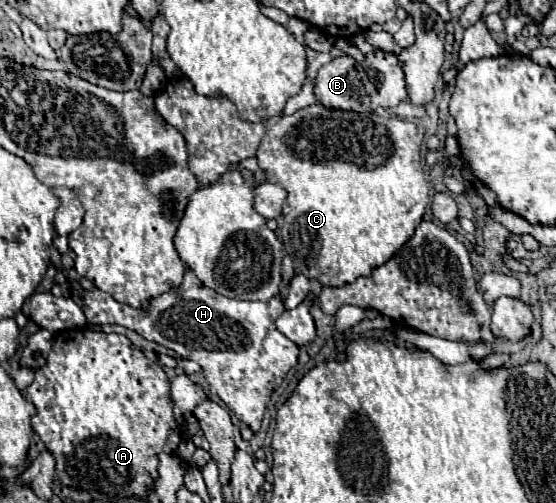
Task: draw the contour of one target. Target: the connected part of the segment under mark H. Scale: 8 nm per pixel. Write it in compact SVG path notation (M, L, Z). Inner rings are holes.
M190 269L184 273L184 281L180 287L152 299L146 309L134 309L130 305L122 305L114 301L108 293L102 293L100 289L84 291L82 299L84 299L84 315L90 323L96 323L96 325L118 323L126 329L136 331L144 339L174 351L182 359L196 361L202 367L202 373L210 389L214 391L214 395L218 395L242 423L250 425L252 431L260 429L272 391L282 383L286 373L298 363L298 355L300 355L298 345L294 345L294 341L284 337L274 325L274 321L284 313L284 303L280 297L272 297L270 301L250 301L250 303L228 299L204 287L202 281Z

